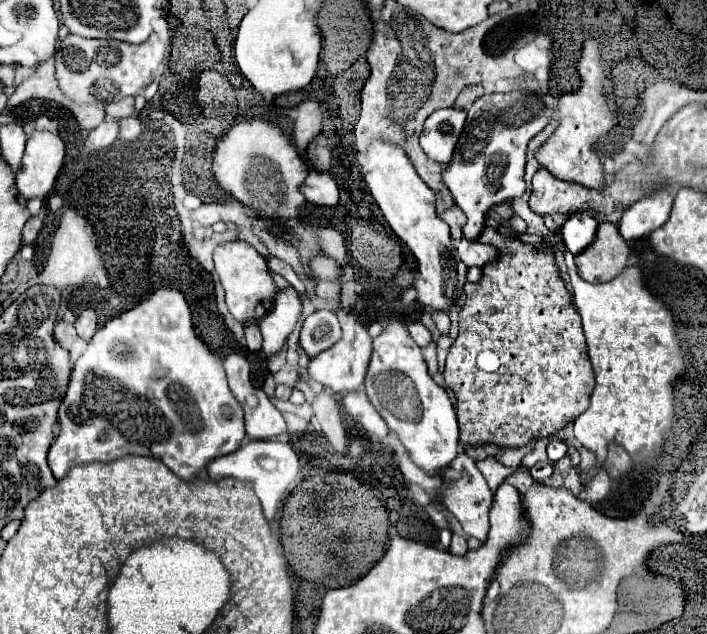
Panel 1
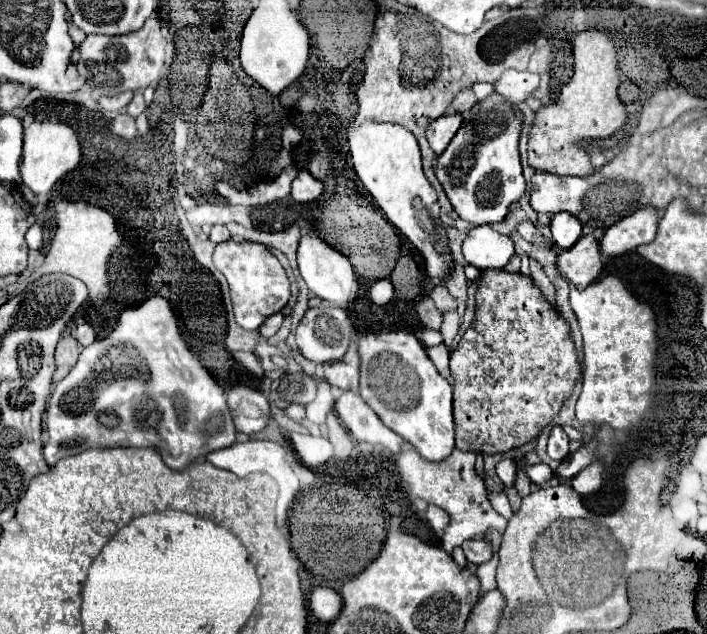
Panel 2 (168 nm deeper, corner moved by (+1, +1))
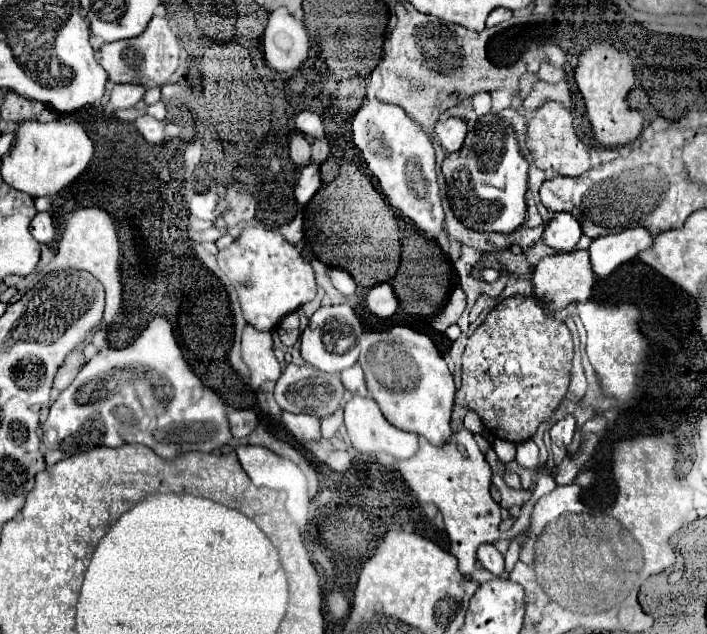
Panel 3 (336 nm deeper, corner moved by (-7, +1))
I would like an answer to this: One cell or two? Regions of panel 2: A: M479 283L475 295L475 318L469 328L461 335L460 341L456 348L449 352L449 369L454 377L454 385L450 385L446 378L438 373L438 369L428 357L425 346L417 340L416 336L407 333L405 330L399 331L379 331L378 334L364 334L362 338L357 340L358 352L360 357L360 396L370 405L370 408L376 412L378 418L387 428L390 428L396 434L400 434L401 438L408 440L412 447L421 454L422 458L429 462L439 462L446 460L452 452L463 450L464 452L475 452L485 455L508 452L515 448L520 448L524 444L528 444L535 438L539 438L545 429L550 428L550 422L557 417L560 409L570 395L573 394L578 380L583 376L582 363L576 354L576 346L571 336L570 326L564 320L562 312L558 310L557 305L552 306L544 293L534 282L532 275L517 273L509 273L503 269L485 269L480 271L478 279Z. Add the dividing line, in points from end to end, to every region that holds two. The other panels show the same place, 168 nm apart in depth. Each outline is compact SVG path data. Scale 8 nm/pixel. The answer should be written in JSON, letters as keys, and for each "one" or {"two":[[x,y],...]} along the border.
{"A":{"two":[[453,386],[452,418],[455,448]]}}

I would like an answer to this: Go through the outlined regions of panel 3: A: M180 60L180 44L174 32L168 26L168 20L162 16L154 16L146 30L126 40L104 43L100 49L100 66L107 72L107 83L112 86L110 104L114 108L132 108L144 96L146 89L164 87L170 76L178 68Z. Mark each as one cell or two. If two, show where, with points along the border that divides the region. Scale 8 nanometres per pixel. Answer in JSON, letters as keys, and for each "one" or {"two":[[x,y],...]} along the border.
{"A":{"two":[[112,86],[118,83],[134,83],[143,85],[146,88]]}}

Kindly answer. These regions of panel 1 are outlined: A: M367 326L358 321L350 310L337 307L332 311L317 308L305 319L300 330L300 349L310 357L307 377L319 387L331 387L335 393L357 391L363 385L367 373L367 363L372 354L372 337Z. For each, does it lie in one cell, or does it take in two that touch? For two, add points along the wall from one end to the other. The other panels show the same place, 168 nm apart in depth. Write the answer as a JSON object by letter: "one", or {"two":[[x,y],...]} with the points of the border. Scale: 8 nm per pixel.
{"A":{"two":[[335,309],[334,311],[341,328],[340,339],[332,346],[310,358]]}}

